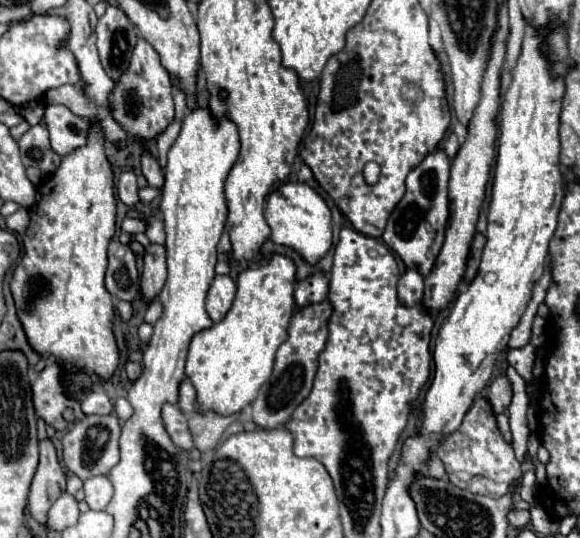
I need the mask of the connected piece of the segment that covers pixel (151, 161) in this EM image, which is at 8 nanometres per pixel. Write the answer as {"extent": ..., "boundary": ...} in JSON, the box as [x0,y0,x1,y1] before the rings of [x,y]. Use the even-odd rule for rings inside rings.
{"extent":[141,150,165,190],"boundary":[[[145,150],[145,152],[141,154],[141,172],[143,172],[143,176],[147,178],[149,186],[159,188],[159,190],[163,188],[163,182],[165,182],[163,170],[161,170],[161,166],[159,166],[159,160],[157,160],[149,150]]]}

